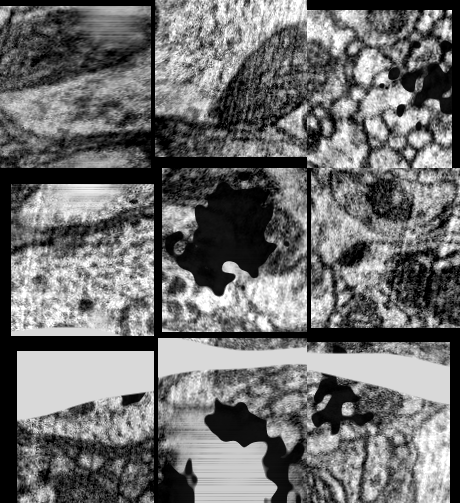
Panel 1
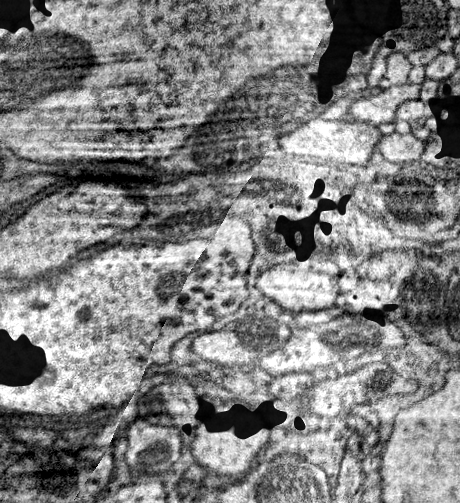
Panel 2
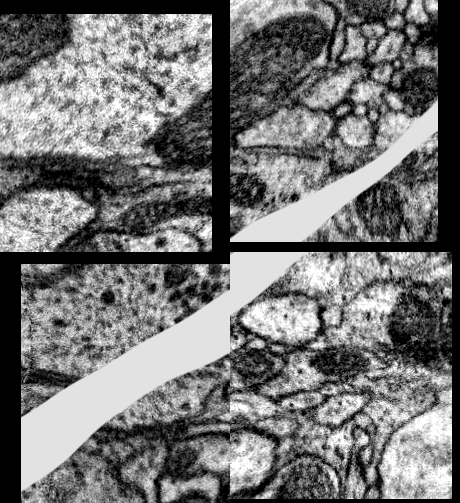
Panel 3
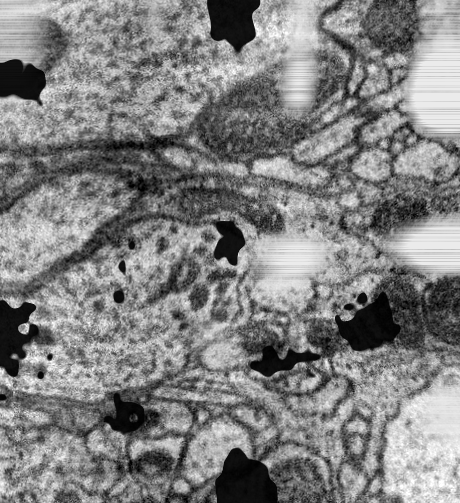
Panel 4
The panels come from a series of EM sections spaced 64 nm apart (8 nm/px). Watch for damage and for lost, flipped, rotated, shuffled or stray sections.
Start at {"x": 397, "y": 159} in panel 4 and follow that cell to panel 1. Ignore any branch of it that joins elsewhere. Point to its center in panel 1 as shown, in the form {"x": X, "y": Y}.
{"x": 432, "y": 164}

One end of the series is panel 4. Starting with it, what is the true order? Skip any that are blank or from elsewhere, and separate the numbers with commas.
4, 3, 2, 1

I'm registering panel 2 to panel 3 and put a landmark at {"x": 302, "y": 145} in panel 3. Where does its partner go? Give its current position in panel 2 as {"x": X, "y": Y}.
{"x": 335, "y": 158}

